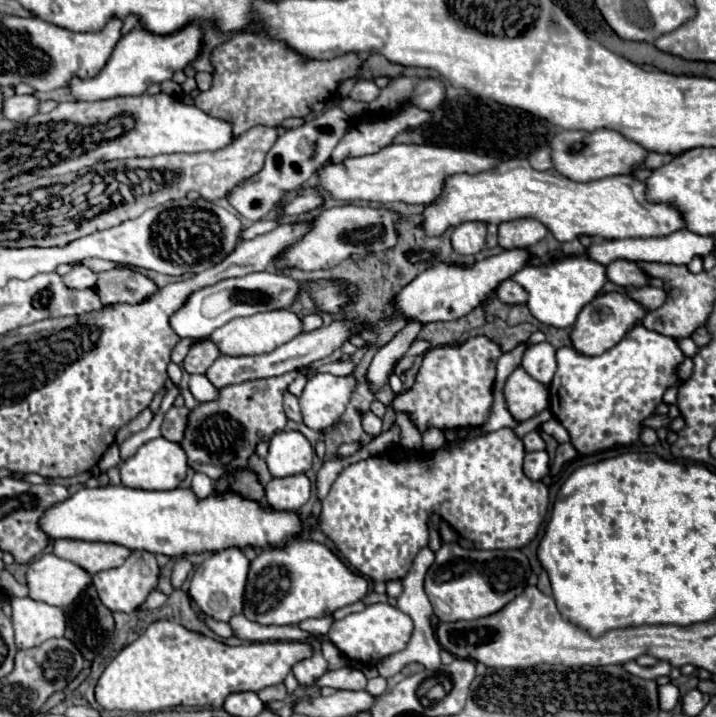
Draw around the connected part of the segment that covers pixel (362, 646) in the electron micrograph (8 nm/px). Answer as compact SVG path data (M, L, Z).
M371 604L363 612L335 620L327 636L349 660L357 660L361 664L377 664L385 656L401 652L407 646L411 632L413 620L409 620L405 612L391 604Z

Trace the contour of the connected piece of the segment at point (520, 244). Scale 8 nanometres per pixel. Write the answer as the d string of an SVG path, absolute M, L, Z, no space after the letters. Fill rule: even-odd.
M521 218L499 224L499 246L509 248L529 248L537 244L541 238L545 238L547 228L533 220L533 218Z

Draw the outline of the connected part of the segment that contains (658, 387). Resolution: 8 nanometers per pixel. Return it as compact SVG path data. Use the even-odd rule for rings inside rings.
M635 324L625 338L599 356L583 356L570 347L556 351L557 370L549 408L571 434L571 444L579 454L595 454L615 446L629 446L639 440L641 420L653 414L663 392L677 384L677 366L683 352L675 338Z

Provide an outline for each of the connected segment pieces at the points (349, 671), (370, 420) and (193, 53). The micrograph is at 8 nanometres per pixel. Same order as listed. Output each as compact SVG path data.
M339 668L339 670L329 670L323 678L317 680L317 684L305 686L305 688L313 686L331 686L337 690L365 690L367 686L367 678L363 676L361 670L357 668Z
M371 410L363 414L363 430L371 436L377 436L381 432L381 418L377 418Z
M191 22L183 30L167 36L155 36L143 30L141 26L135 26L127 36L123 36L117 42L105 68L95 78L81 80L73 76L67 90L73 94L75 100L85 102L107 100L117 96L139 96L151 84L161 84L163 80L169 80L175 70L183 70L189 62L193 62L199 56L199 50L201 50L201 28L197 22Z

